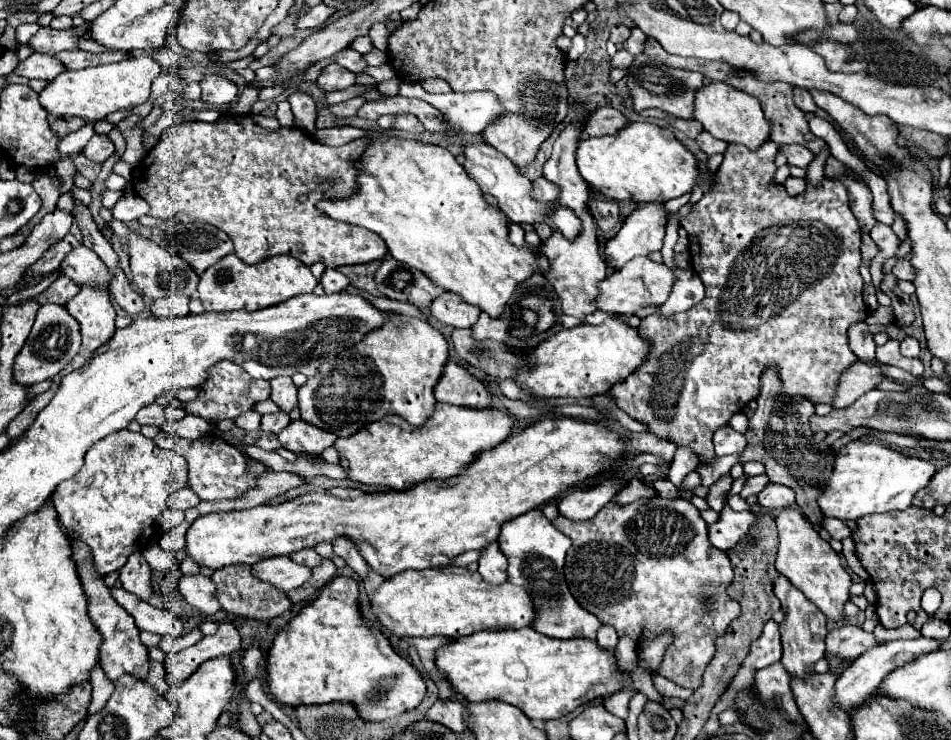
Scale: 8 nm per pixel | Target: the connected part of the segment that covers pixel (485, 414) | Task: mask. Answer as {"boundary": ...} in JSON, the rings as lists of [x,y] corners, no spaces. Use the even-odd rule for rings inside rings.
{"boundary":[[[436,401],[432,417],[420,425],[414,427],[408,421],[400,419],[398,415],[386,415],[380,421],[374,421],[366,425],[360,433],[354,433],[350,437],[340,437],[336,441],[336,451],[340,453],[340,465],[344,467],[348,479],[364,483],[364,485],[384,485],[390,489],[410,489],[426,479],[448,479],[460,475],[468,465],[472,465],[482,451],[488,451],[502,441],[506,441],[512,433],[514,417],[506,413],[504,409],[486,407],[486,409],[474,409],[474,407],[462,407],[462,405],[450,405]]]}

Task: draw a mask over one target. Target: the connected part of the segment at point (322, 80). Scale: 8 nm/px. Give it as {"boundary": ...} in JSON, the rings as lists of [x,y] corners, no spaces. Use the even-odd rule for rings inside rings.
{"boundary":[[[330,63],[322,69],[320,77],[316,79],[316,85],[330,93],[330,91],[340,91],[340,89],[346,89],[350,85],[356,83],[356,75],[350,73],[350,71],[344,71],[344,67],[336,65],[336,63]]]}

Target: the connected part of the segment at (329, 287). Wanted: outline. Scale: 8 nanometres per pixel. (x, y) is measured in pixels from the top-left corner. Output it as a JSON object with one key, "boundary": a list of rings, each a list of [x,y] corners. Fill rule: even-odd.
{"boundary":[[[326,269],[320,279],[320,285],[324,287],[326,293],[340,293],[348,283],[350,283],[348,277],[342,275],[338,269]]]}

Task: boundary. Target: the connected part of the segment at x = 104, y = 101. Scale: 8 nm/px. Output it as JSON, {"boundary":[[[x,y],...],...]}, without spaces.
{"boundary":[[[132,57],[128,61],[120,61],[112,65],[64,71],[38,93],[38,99],[44,111],[54,119],[80,117],[86,123],[92,123],[104,119],[114,111],[132,109],[136,105],[146,103],[150,97],[150,85],[158,75],[160,75],[160,63],[152,61],[150,57]]]}

